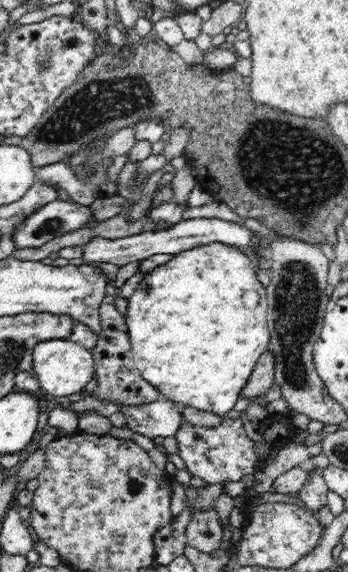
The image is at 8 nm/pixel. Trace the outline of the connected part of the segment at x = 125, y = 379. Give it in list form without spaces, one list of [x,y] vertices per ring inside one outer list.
[[[102,304],[99,317],[102,330],[100,330],[98,344],[90,349],[95,361],[95,374],[98,378],[97,387],[92,393],[98,395],[100,399],[122,405],[136,406],[158,400],[160,398],[158,389],[144,380],[135,366],[125,317],[122,317],[116,306],[112,304]]]

